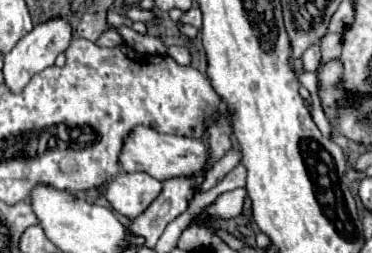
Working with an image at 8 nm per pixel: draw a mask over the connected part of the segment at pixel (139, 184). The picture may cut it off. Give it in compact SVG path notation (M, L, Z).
M120 173L110 179L104 197L116 213L134 219L138 217L162 191L162 183L148 173Z

